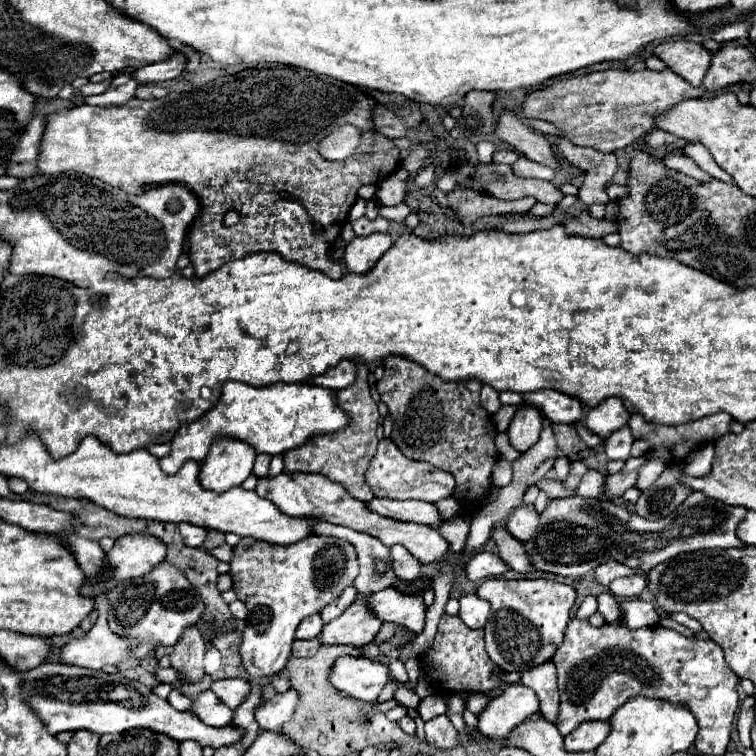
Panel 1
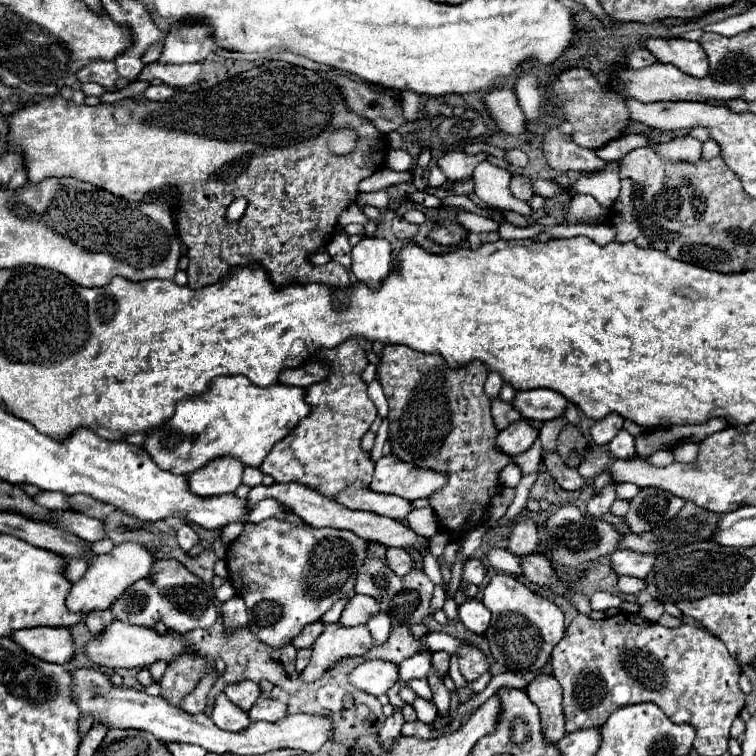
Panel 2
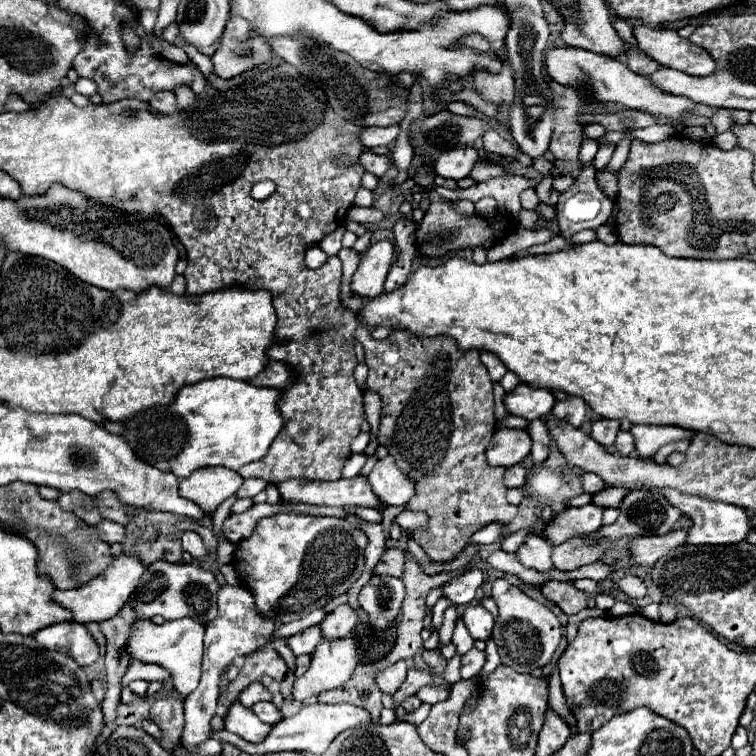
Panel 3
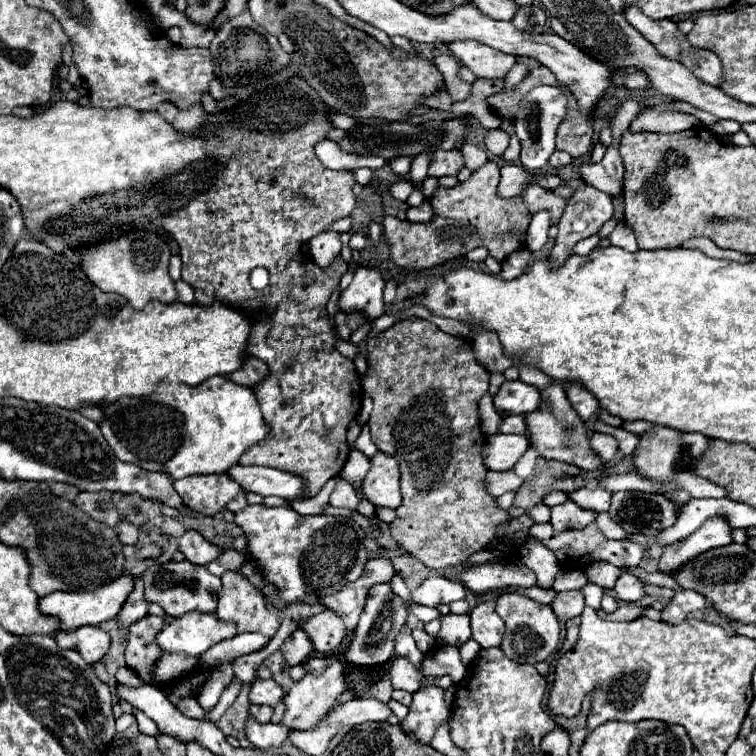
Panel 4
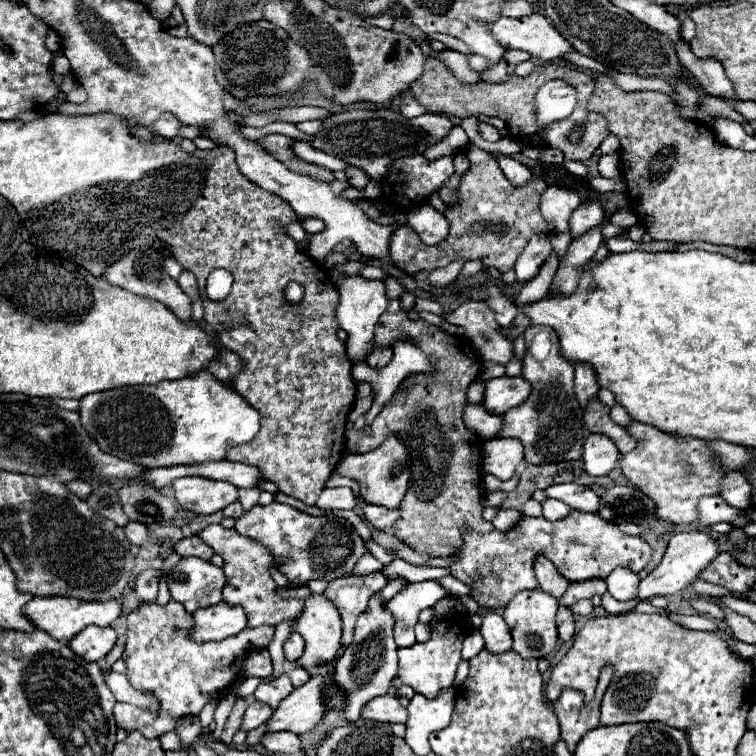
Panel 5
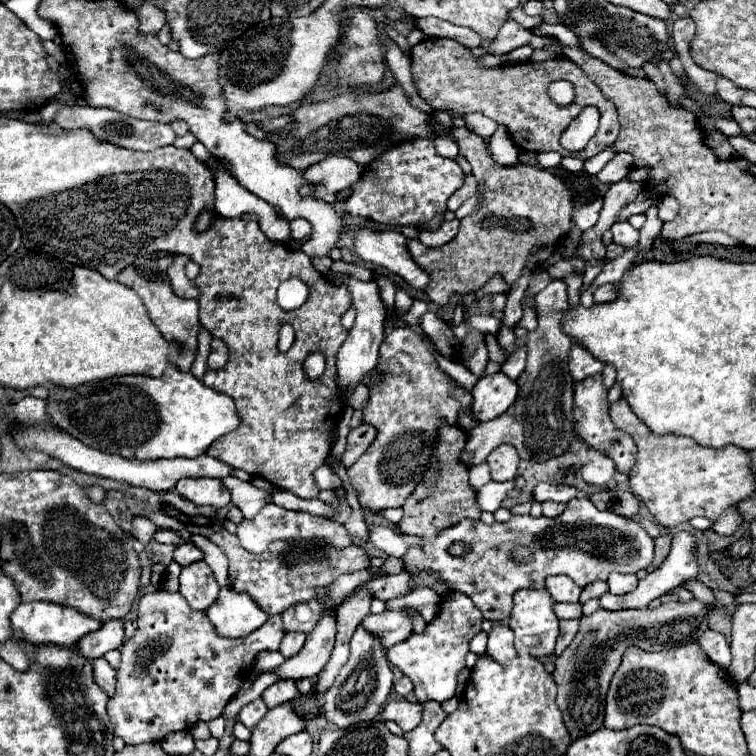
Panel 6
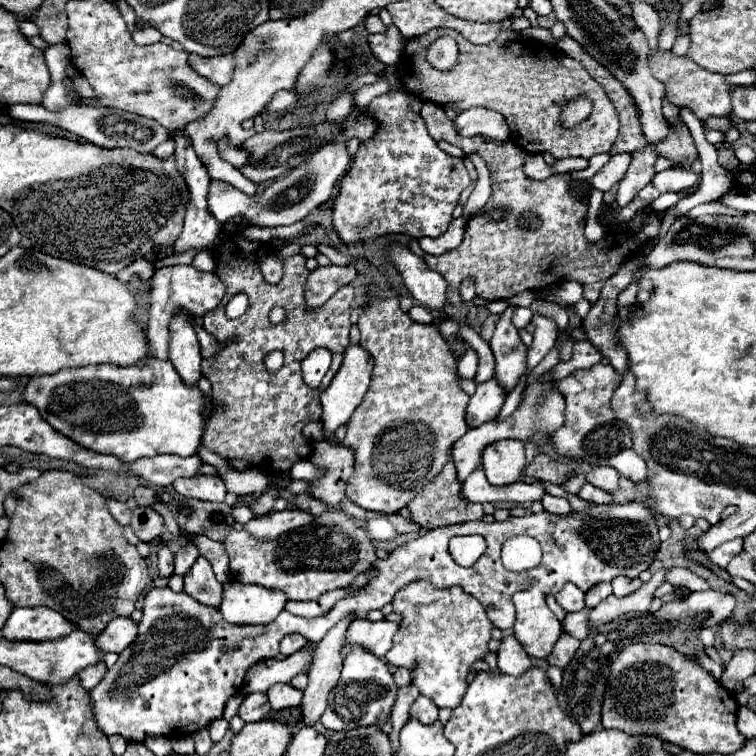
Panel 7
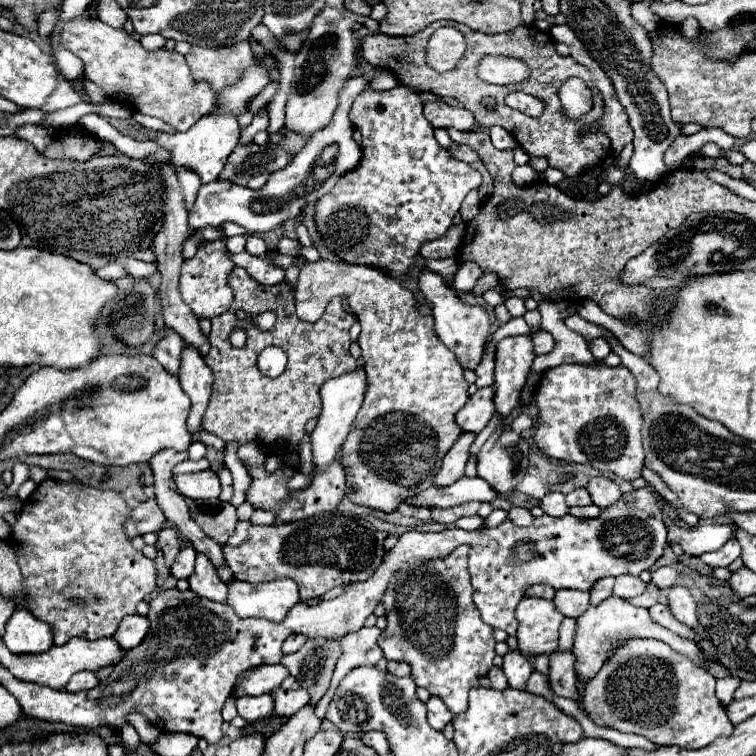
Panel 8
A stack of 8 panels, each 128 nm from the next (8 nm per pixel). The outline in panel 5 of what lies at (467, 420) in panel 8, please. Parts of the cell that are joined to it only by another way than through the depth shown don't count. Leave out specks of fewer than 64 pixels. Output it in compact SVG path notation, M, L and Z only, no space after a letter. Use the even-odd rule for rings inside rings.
M518 376L518 378L494 378L486 382L486 394L484 394L484 408L490 414L504 414L510 408L516 408L524 402L524 398L530 396L530 384Z

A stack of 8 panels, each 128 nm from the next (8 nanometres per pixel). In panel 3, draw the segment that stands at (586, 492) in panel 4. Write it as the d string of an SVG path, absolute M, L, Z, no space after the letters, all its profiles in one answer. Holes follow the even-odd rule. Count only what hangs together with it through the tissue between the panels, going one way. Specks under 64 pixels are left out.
M606 486L602 492L594 494L592 502L598 504L598 506L604 506L604 508L620 506L620 500L624 500L626 494L628 494L628 490L624 490L624 488L612 488L612 486Z

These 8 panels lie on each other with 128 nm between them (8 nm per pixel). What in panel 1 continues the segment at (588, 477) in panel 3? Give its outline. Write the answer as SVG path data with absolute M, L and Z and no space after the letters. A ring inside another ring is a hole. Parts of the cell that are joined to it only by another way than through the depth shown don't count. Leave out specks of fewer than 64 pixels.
M558 456L554 462L554 472L556 472L558 480L564 480L568 476L568 470L570 470L570 460L566 456Z

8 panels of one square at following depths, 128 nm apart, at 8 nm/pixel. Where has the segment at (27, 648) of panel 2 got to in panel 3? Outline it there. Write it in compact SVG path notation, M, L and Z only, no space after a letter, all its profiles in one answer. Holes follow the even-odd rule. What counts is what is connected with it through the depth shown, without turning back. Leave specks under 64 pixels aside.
M60 622L46 626L32 634L36 642L44 648L52 648L56 652L64 652L64 656L72 656L80 666L90 666L100 658L96 642L90 638L86 628L78 622Z

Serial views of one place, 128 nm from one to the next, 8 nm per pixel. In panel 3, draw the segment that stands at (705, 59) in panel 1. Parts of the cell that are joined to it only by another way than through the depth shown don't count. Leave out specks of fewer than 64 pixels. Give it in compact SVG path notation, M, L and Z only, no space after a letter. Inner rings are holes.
M638 26L634 28L634 36L640 48L660 66L676 68L692 76L708 76L714 72L712 56L690 40L680 38L674 30L650 30Z

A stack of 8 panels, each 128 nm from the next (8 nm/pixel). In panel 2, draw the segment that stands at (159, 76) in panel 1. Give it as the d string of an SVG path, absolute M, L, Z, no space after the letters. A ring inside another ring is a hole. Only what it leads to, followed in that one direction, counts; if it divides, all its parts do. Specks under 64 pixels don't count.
M174 24L164 38L164 48L158 64L188 64L202 62L214 50L208 26Z

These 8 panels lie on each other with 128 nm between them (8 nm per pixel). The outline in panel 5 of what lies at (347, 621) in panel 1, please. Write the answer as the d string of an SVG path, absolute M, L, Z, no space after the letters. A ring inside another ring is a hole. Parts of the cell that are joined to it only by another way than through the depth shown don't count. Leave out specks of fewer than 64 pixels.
M322 674L310 676L310 680L304 686L294 688L280 702L280 706L268 720L268 732L288 730L300 736L312 730L328 710L324 690L326 690L324 676Z

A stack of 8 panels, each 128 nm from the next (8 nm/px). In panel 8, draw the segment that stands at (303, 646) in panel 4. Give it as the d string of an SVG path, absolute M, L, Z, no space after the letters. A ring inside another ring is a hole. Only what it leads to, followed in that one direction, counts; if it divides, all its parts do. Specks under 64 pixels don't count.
M292 634L292 636L288 636L288 638L284 640L282 652L284 652L284 654L292 654L292 652L296 652L306 640L308 640L308 638L306 638L304 634Z

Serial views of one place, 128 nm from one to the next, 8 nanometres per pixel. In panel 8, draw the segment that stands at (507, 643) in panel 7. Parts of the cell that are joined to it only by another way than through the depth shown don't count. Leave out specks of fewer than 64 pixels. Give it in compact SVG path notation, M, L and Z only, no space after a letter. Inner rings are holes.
M508 650L504 654L502 670L504 670L506 678L508 678L510 688L516 688L516 690L524 690L524 684L532 674L530 662L518 650Z

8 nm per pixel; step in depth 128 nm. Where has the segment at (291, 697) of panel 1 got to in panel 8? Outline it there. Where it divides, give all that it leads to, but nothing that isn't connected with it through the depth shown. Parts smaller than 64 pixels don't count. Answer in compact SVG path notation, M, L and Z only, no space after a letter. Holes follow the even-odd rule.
M270 694L238 698L238 716L242 716L246 722L266 718L272 712L274 712L274 698Z

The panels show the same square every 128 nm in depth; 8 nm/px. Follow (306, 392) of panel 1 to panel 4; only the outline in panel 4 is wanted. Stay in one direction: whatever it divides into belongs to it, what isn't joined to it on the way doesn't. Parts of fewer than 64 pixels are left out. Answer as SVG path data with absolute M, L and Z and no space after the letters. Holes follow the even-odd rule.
M212 376L198 386L170 384L166 390L146 398L122 398L106 406L104 414L106 418L100 424L100 430L122 462L138 464L144 470L168 472L172 478L228 472L238 464L240 456L248 448L260 444L270 434L270 426L264 422L256 400L256 392L248 386L232 384L226 376Z

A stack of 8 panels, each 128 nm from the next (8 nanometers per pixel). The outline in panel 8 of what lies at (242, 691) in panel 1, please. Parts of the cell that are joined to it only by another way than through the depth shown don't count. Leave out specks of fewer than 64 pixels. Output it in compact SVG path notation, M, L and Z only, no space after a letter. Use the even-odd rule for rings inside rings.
M278 688L272 692L272 696L274 696L274 710L280 716L292 716L310 702L310 696L308 696L308 692L304 692L304 688L300 688L300 690Z

